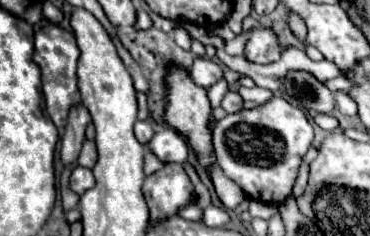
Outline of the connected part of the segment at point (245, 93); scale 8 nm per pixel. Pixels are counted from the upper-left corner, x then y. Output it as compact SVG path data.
M239 87L239 95L243 97L243 101L255 101L257 105L263 105L265 101L269 101L273 97L273 93L269 89L261 89L261 87Z

